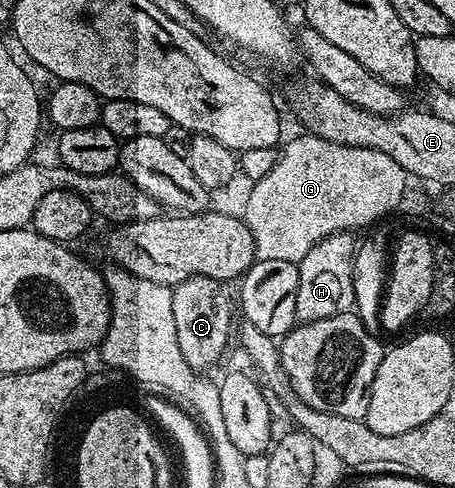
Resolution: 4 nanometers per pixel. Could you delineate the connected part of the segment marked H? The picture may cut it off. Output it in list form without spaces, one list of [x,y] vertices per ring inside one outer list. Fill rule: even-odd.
[[[338,233],[326,236],[320,243],[314,246],[310,252],[298,263],[298,304],[296,305],[296,321],[313,322],[314,320],[326,320],[330,316],[347,314],[355,307],[354,280],[352,279],[352,260],[357,250],[357,239],[352,239],[351,233]]]

